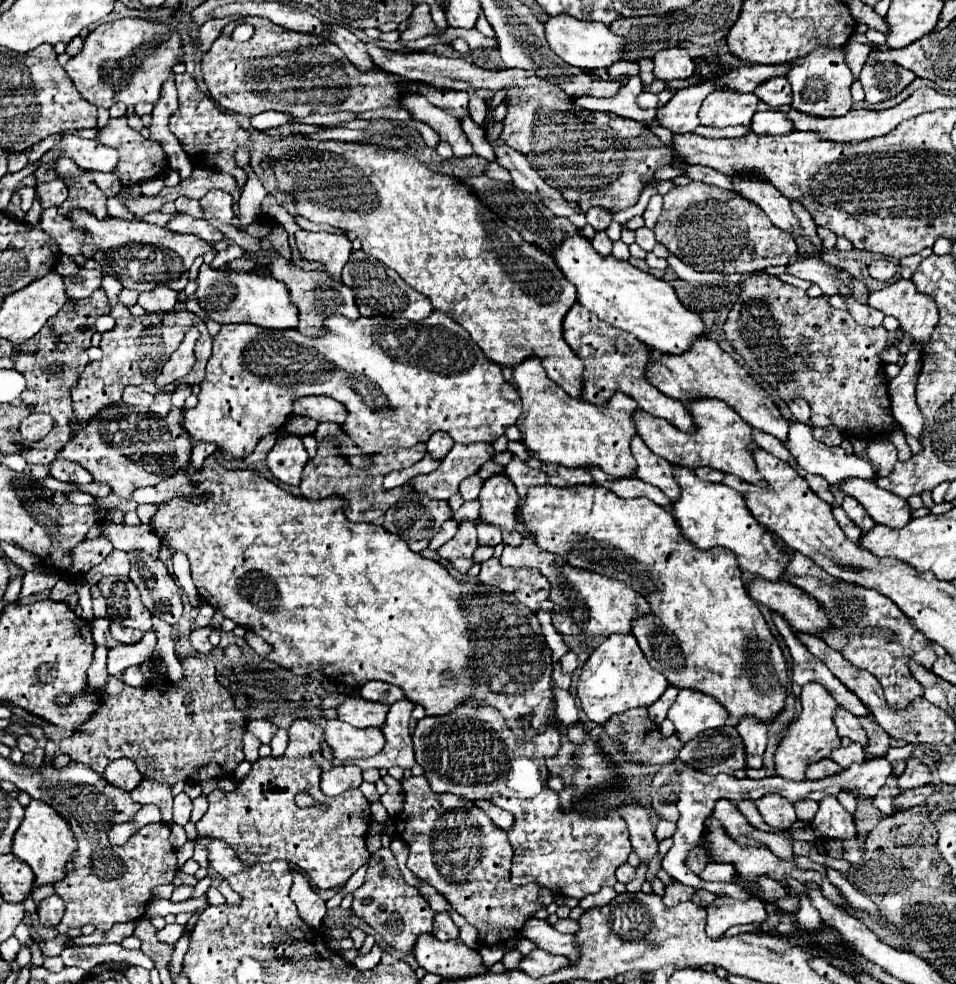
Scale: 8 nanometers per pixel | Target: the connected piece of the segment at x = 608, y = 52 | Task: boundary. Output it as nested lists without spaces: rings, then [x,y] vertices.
[[[568,14],[552,16],[546,22],[546,40],[550,48],[572,66],[578,66],[582,70],[596,70],[596,68],[610,68],[614,62],[620,60],[620,50],[624,50],[624,38],[610,32],[608,26],[600,22],[584,22],[578,18],[572,18]]]

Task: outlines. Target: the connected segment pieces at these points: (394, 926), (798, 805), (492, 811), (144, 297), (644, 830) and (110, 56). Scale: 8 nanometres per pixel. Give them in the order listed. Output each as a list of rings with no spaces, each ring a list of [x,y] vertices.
[[[380,848],[378,852],[372,854],[366,870],[366,880],[354,892],[352,912],[364,918],[372,928],[376,928],[390,946],[406,954],[412,952],[412,946],[422,932],[432,934],[434,912],[428,906],[428,902],[424,902],[424,896],[420,896],[420,892],[414,886],[408,886],[404,882],[402,872],[398,870],[396,858],[390,852],[390,848]]]
[[[810,799],[800,800],[794,803],[797,818],[802,821],[810,822],[818,811],[819,804]]]
[[[480,800],[480,802],[476,802],[476,806],[480,806],[492,818],[492,822],[496,826],[500,826],[502,830],[508,830],[512,826],[512,822],[514,822],[514,818],[512,818],[512,814],[508,810],[502,810],[502,808],[498,808],[496,804],[492,804],[488,800]]]
[[[156,286],[154,290],[148,292],[140,292],[138,296],[138,304],[146,310],[146,312],[158,312],[158,310],[172,310],[178,302],[178,292],[166,286]]]
[[[630,802],[622,804],[618,812],[630,830],[630,842],[634,852],[640,856],[640,860],[650,862],[658,850],[658,840],[654,836],[646,808],[642,808],[638,802]]]
[[[120,18],[96,26],[88,34],[82,52],[66,64],[66,72],[82,98],[94,106],[110,108],[114,102],[124,102],[126,106],[136,106],[138,102],[154,104],[156,98],[160,98],[168,74],[174,74],[174,66],[182,60],[182,48],[182,36],[170,30],[164,22]]]

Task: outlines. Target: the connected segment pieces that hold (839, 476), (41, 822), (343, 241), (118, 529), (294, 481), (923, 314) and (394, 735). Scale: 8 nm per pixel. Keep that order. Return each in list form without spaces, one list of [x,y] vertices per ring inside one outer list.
[[[790,420],[790,432],[788,432],[788,440],[782,442],[788,452],[792,454],[792,458],[796,460],[796,470],[806,470],[808,474],[818,474],[822,478],[826,478],[830,484],[838,484],[846,478],[864,478],[864,480],[872,480],[876,478],[876,470],[862,458],[858,458],[856,454],[846,454],[844,448],[840,446],[826,446],[818,440],[814,440],[812,436],[812,430],[802,424],[802,422],[796,422],[796,420]]]
[[[30,800],[30,804],[26,806],[26,816],[14,836],[12,854],[34,870],[34,876],[36,876],[34,884],[36,886],[48,884],[48,882],[54,884],[60,878],[64,878],[64,872],[66,872],[64,866],[72,858],[72,852],[76,848],[78,846],[76,846],[74,834],[70,826],[64,822],[64,818],[60,818],[60,814],[56,814],[56,810],[52,810],[52,806],[48,806],[46,802]]]
[[[298,230],[296,246],[306,260],[324,262],[324,270],[340,282],[340,270],[348,262],[352,244],[346,234],[328,234],[328,232],[310,232]]]
[[[102,522],[102,534],[112,542],[116,550],[146,550],[152,556],[158,556],[158,550],[162,548],[160,540],[156,538],[154,530],[148,524],[140,526],[128,526],[128,524],[112,524]]]
[[[280,436],[276,438],[274,448],[268,452],[266,464],[274,472],[278,480],[284,484],[298,486],[302,468],[308,462],[308,452],[302,446],[302,440],[298,436]]]
[[[906,278],[872,292],[868,304],[886,316],[894,316],[900,322],[900,328],[914,338],[918,350],[922,350],[922,344],[930,340],[930,334],[938,322],[936,300],[928,298],[928,294],[920,294],[914,282]]]
[[[402,698],[400,702],[394,702],[390,706],[388,718],[382,726],[386,746],[380,754],[366,758],[366,760],[356,760],[354,764],[362,770],[368,768],[390,768],[390,766],[400,766],[404,770],[410,770],[414,762],[414,750],[412,750],[412,740],[410,740],[410,714],[412,714],[414,704],[408,702],[408,698]]]

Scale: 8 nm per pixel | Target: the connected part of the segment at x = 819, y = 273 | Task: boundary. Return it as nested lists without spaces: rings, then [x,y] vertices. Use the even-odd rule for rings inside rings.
[[[812,256],[808,260],[796,260],[788,266],[788,272],[802,278],[802,280],[810,280],[814,284],[818,284],[822,288],[824,294],[832,296],[840,290],[840,280],[836,278],[838,274],[846,272],[842,268],[834,268],[832,264],[828,264],[826,260]]]

